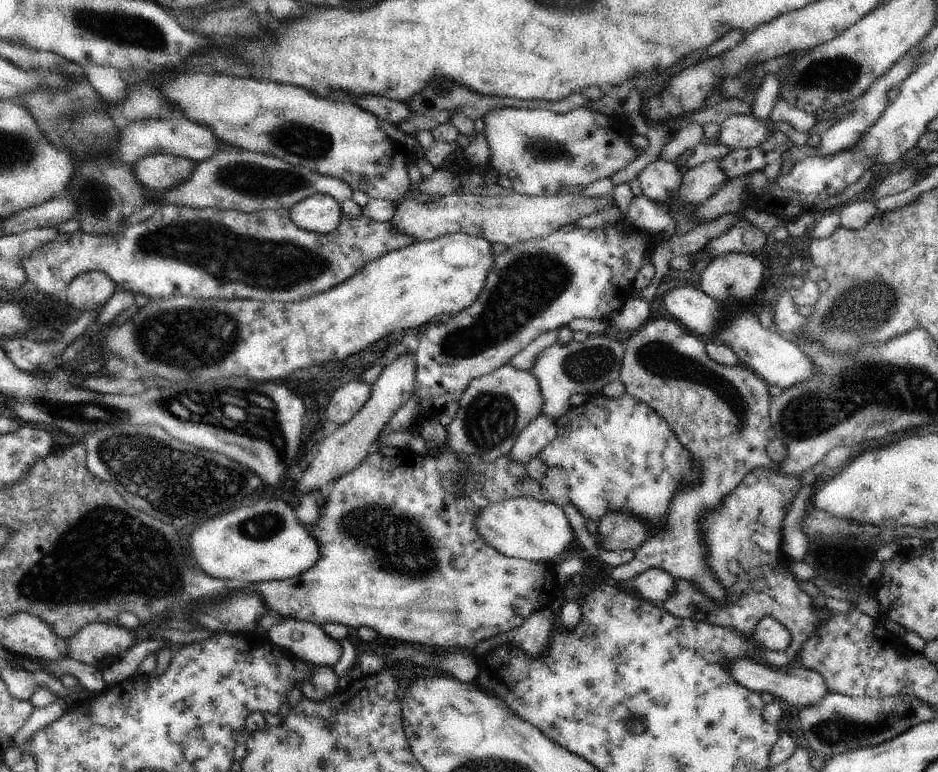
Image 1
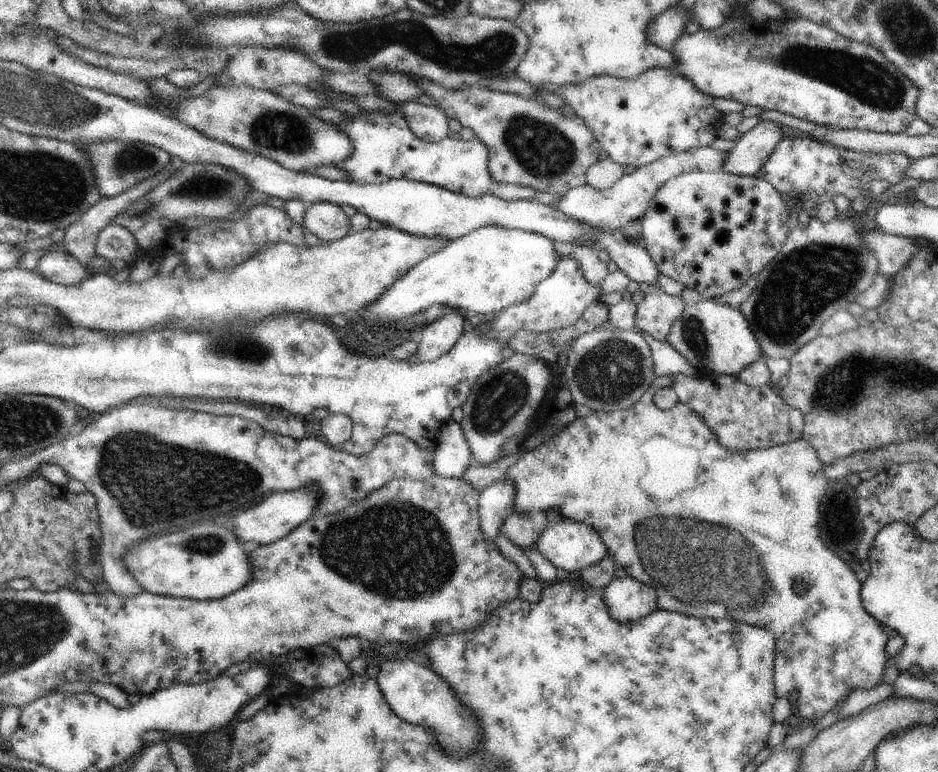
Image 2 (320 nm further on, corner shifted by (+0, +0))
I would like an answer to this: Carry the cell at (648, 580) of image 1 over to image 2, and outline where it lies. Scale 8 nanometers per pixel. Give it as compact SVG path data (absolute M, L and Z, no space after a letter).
M630 576L614 578L602 597L609 615L619 623L637 623L659 609L656 591Z

